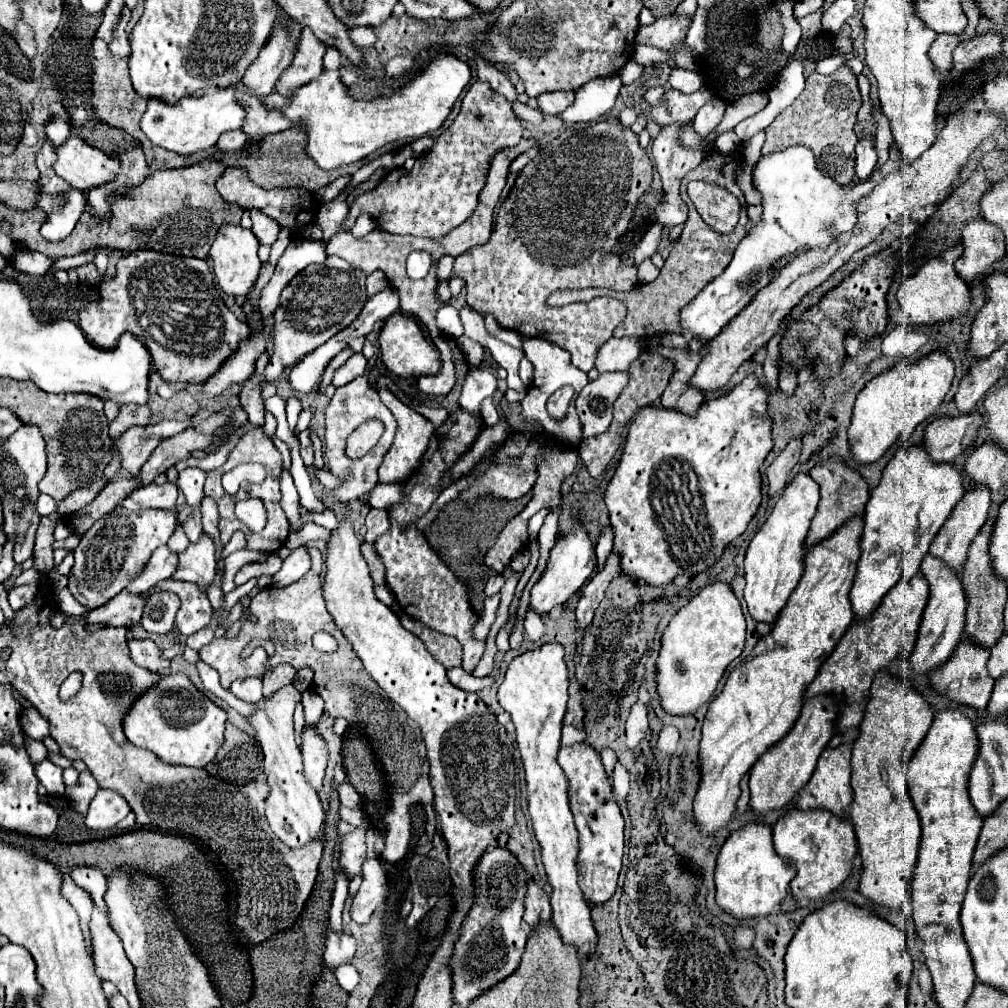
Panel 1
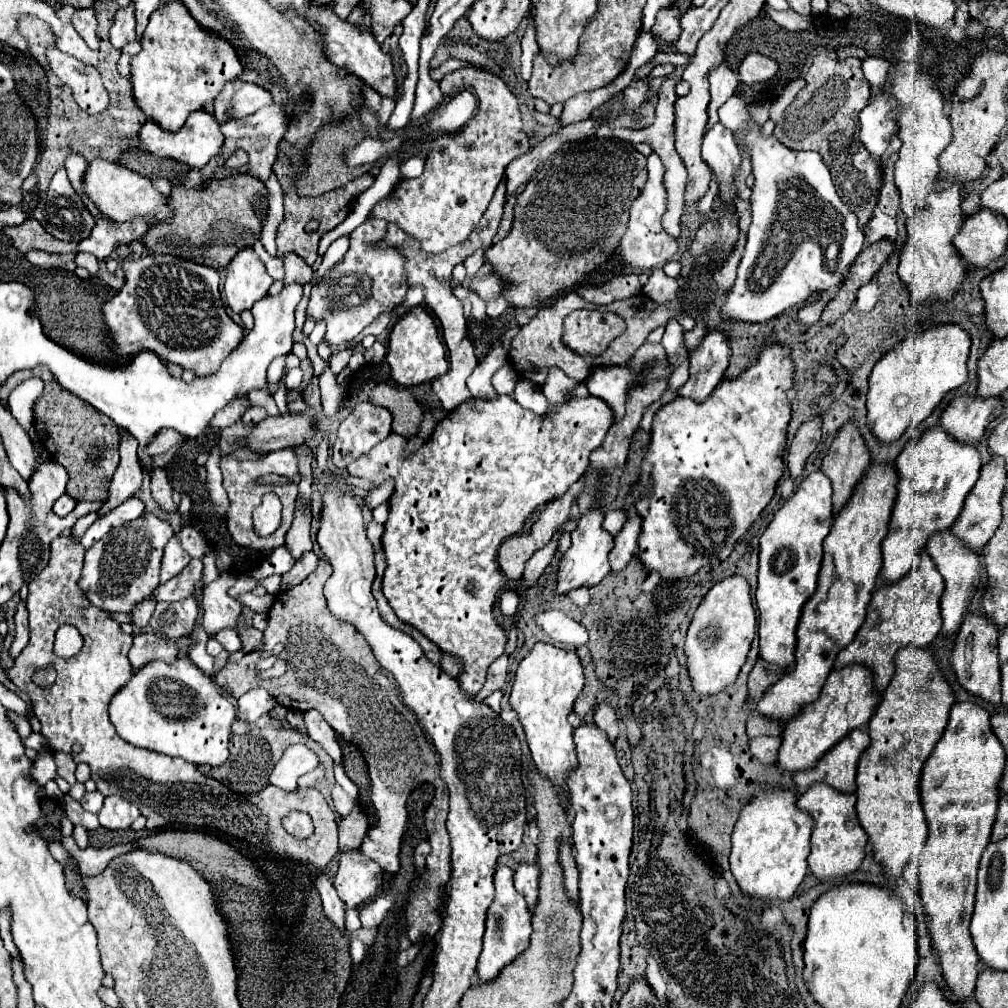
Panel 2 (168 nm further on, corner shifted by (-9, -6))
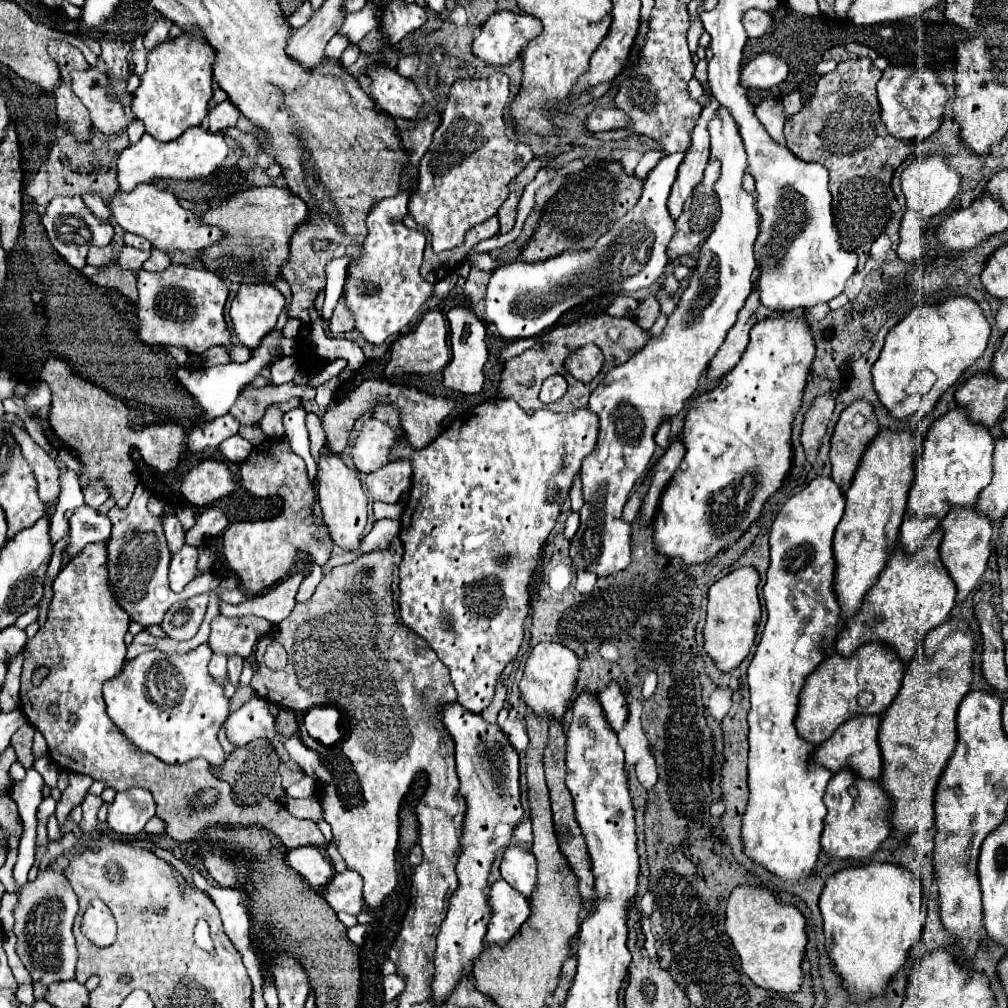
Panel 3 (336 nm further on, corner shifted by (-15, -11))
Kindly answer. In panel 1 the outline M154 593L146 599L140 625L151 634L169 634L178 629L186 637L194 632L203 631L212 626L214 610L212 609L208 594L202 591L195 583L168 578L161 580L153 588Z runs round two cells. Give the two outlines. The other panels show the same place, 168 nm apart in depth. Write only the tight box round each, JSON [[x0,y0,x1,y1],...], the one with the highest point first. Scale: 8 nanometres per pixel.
[[153,578,214,637],[140,592,180,634]]

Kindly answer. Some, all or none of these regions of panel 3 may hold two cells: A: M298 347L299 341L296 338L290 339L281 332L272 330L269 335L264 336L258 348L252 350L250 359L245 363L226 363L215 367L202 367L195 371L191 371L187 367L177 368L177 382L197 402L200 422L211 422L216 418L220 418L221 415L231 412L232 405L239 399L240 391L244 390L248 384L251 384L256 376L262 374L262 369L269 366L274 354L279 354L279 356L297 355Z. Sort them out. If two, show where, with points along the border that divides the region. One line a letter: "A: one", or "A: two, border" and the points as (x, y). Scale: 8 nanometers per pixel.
A: one

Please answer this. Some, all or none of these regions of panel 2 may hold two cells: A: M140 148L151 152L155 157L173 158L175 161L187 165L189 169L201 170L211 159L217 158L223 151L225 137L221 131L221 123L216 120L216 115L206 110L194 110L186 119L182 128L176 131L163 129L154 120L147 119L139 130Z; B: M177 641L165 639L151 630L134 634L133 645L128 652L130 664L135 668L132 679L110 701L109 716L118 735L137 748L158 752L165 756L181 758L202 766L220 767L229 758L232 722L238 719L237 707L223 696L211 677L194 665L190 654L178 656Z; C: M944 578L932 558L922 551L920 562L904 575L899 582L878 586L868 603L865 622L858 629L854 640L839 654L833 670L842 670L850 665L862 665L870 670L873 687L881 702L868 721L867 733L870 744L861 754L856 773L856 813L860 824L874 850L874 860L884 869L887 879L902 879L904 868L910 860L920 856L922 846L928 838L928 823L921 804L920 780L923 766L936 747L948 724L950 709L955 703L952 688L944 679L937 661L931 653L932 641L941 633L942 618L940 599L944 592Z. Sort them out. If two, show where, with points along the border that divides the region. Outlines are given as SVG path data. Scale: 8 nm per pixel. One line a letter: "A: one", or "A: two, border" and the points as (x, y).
A: one
B: two, border (178, 656), (172, 664), (161, 660), (154, 660), (149, 661), (135, 671)
C: two, border (929, 648), (927, 646), (909, 645), (902, 647), (893, 657), (893, 672), (881, 695)

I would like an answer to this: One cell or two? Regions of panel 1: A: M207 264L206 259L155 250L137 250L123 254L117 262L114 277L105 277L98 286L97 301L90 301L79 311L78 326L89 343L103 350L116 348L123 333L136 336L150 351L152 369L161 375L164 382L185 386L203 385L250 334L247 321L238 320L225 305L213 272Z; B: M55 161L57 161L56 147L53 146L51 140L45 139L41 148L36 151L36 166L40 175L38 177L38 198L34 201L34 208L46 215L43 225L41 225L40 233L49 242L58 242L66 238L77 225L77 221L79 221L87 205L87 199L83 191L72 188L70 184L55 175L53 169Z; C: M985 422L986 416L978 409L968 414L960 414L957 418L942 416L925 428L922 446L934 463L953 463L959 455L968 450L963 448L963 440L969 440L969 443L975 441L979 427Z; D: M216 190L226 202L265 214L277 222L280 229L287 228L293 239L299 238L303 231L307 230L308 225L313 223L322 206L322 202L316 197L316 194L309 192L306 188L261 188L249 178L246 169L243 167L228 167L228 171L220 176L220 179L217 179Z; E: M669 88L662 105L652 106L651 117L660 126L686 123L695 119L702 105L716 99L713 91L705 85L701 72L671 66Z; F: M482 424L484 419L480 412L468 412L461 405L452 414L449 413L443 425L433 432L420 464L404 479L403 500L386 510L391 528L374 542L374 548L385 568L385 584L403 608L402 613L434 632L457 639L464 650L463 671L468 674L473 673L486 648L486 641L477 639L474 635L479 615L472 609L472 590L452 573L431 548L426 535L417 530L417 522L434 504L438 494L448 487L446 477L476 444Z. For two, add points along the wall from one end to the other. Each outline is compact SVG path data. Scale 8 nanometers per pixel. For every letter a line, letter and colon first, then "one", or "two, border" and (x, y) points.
A: one
B: one
C: one
D: one
E: two, border (704, 85), (694, 92), (682, 92), (669, 88)
F: one

